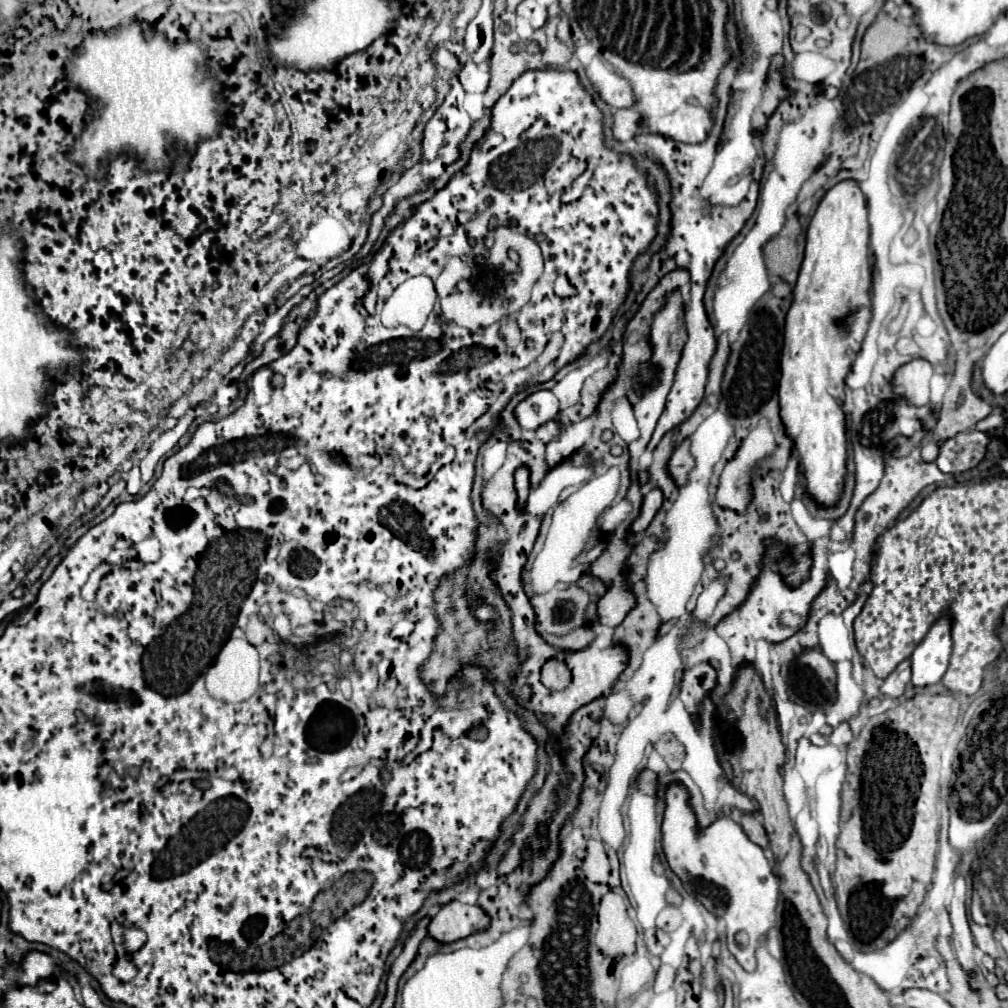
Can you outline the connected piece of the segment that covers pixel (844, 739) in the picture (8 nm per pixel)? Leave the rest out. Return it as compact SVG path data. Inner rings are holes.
M840 722L840 726L834 728L832 736L830 736L830 742L836 744L836 746L846 746L850 740L852 740L852 730L850 730L850 724L848 722Z

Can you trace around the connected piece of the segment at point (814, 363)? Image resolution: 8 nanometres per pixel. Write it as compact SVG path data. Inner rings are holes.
M844 180L832 186L818 204L816 214L806 230L806 252L794 286L792 306L786 316L784 348L782 348L782 378L780 378L780 408L786 432L794 440L804 468L808 494L822 506L834 506L844 488L846 474L846 432L844 432L844 380L864 342L868 322L872 318L870 286L874 256L868 248L868 208L860 186L854 180Z

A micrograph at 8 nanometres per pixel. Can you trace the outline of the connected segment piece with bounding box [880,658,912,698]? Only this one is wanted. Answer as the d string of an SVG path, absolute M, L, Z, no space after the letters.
M906 658L904 662L900 662L900 666L896 666L896 670L884 680L882 688L880 688L880 696L882 698L900 698L904 694L906 684L912 678L912 668L910 668L910 658Z

